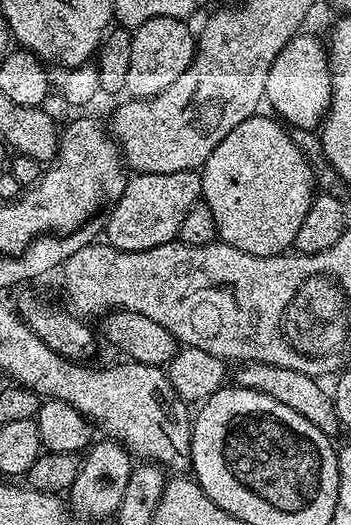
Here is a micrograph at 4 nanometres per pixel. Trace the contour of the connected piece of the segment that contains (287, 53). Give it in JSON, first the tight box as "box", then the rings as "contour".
{"box":[265,35,331,130],"contour":[[[303,35],[292,36],[281,54],[277,54],[269,70],[269,82],[265,82],[265,100],[268,105],[271,103],[270,111],[286,121],[290,127],[309,130],[318,129],[322,125],[323,117],[331,107],[331,66],[324,41],[322,44],[315,36]]]}

